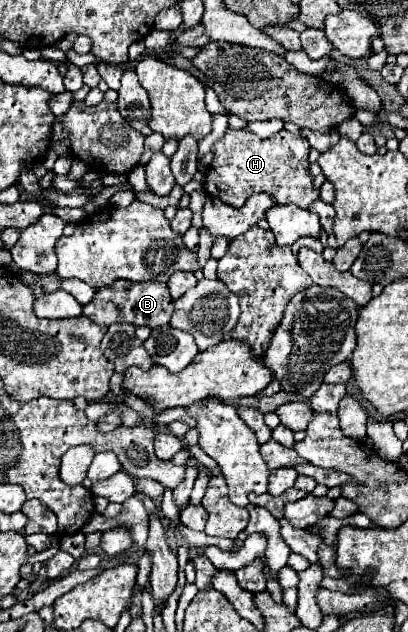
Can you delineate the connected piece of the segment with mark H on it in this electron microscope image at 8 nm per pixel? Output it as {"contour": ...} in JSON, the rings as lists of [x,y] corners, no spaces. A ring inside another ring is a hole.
{"contour":[[[227,129],[211,147],[213,161],[205,173],[205,193],[231,207],[243,207],[253,193],[267,193],[277,205],[295,203],[307,209],[319,199],[319,189],[313,187],[313,177],[309,173],[309,149],[305,137],[285,129],[269,139],[259,139],[247,129]]]}

